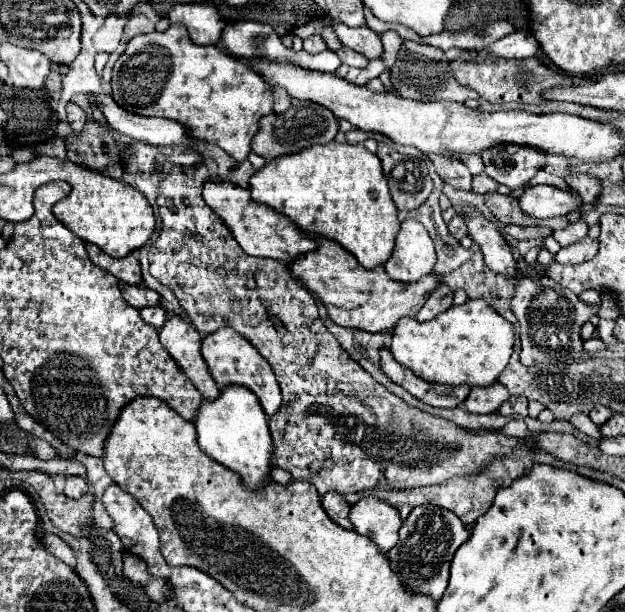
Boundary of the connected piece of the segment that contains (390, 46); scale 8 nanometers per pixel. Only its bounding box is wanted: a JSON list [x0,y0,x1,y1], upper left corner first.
[382,30,402,58]

